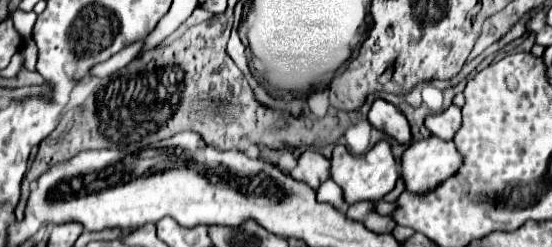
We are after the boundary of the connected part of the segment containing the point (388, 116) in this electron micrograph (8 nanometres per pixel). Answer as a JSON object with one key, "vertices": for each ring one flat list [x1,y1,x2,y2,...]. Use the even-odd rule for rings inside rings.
{"vertices":[[376,100,372,104,368,122,376,130,394,138,398,144,410,144,410,140,412,140,412,132,410,132,410,124,408,124,406,116,386,100]]}

